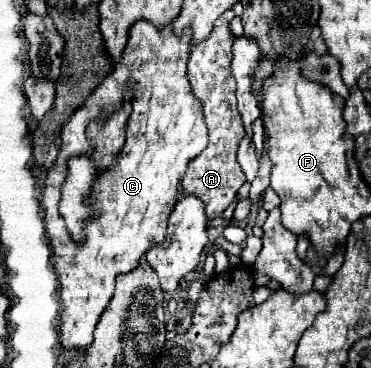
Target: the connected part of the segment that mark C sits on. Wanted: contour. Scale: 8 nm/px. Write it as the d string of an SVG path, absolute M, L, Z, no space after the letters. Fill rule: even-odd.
M148 20L134 22L114 72L102 80L98 90L94 90L66 126L62 126L60 150L46 178L42 206L46 210L44 222L52 246L52 262L60 280L60 344L66 350L80 350L92 344L92 332L98 318L114 294L116 276L138 266L152 242L162 242L166 218L178 194L182 174L186 172L190 158L198 156L208 146L202 104L192 94L186 74L190 40L192 28L174 34L172 24L156 28ZM136 84L138 90L132 98L126 144L116 158L114 170L102 174L98 186L94 186L94 206L98 206L98 214L86 222L86 240L74 242L58 212L60 186L62 178L66 178L66 158L90 150L90 140L86 138L88 122L118 110L118 106L122 106L122 90Z

